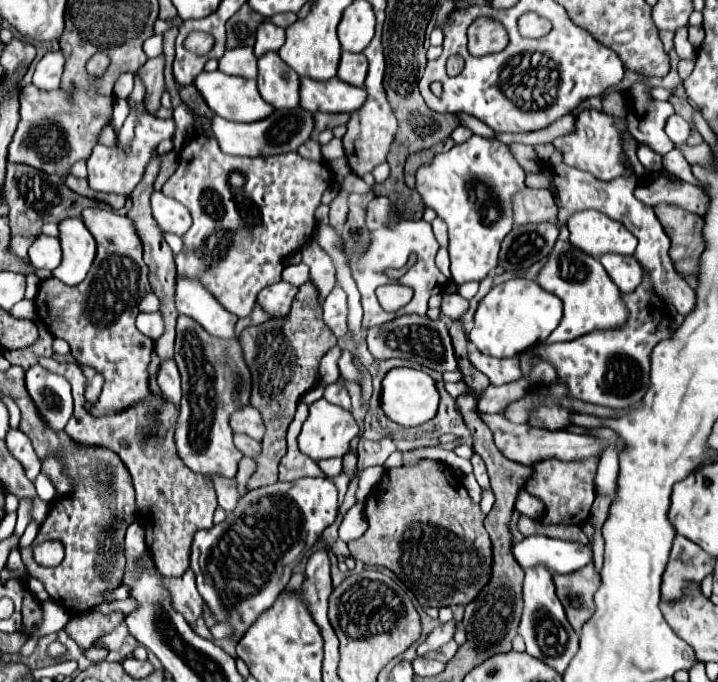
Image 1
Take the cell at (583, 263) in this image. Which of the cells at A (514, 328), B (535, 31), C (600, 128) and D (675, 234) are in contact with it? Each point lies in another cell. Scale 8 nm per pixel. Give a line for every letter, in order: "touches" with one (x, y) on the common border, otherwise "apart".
A: touches (562, 307)
B: apart
C: apart
D: apart

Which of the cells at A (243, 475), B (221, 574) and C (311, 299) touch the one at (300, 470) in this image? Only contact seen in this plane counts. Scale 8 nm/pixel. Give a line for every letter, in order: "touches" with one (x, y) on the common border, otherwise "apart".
A: apart
B: touches (301, 477)
C: touches (286, 441)

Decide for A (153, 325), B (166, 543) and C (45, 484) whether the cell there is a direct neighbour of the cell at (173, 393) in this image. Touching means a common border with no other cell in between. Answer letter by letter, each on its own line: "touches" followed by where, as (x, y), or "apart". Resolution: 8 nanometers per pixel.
A: apart
B: touches (169, 399)
C: apart

